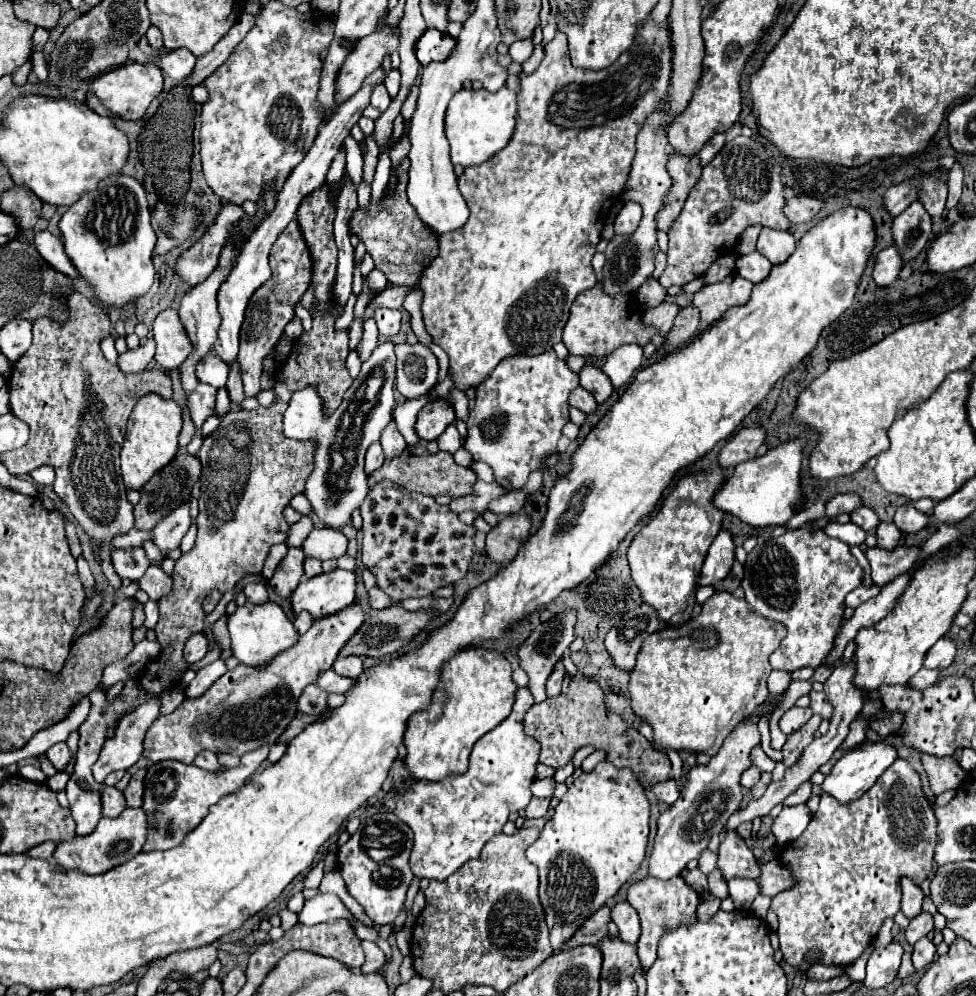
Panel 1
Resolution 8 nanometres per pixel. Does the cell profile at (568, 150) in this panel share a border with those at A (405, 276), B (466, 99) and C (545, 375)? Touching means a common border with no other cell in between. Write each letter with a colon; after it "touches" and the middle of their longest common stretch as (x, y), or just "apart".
A: touches (437, 247)
B: touches (507, 144)
C: touches (512, 355)

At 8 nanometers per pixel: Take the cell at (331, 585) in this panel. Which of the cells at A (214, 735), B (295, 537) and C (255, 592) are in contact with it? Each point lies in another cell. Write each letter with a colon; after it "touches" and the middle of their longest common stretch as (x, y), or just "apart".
A: touches (335, 612)
B: apart
C: apart

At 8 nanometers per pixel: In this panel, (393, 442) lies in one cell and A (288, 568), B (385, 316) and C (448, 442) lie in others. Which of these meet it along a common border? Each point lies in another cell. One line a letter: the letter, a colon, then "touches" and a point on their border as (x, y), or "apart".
A: apart
B: apart
C: apart

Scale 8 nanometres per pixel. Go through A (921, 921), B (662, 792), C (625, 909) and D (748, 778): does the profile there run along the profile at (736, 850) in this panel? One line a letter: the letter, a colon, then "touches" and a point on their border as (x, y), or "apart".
A: apart
B: apart
C: apart
D: apart

